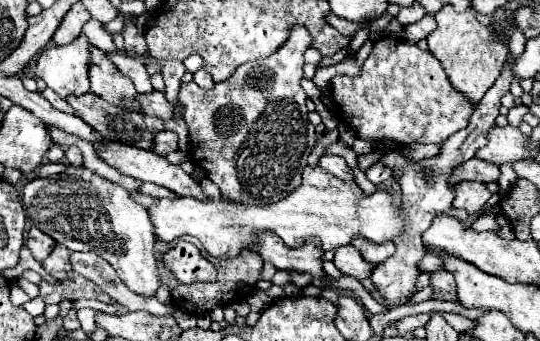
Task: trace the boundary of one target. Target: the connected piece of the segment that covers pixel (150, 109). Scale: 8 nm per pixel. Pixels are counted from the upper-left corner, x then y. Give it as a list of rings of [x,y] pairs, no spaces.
[[[152,90],[148,94],[136,96],[136,100],[138,100],[138,108],[142,114],[158,116],[158,118],[172,118],[172,104],[166,100],[162,92]]]

